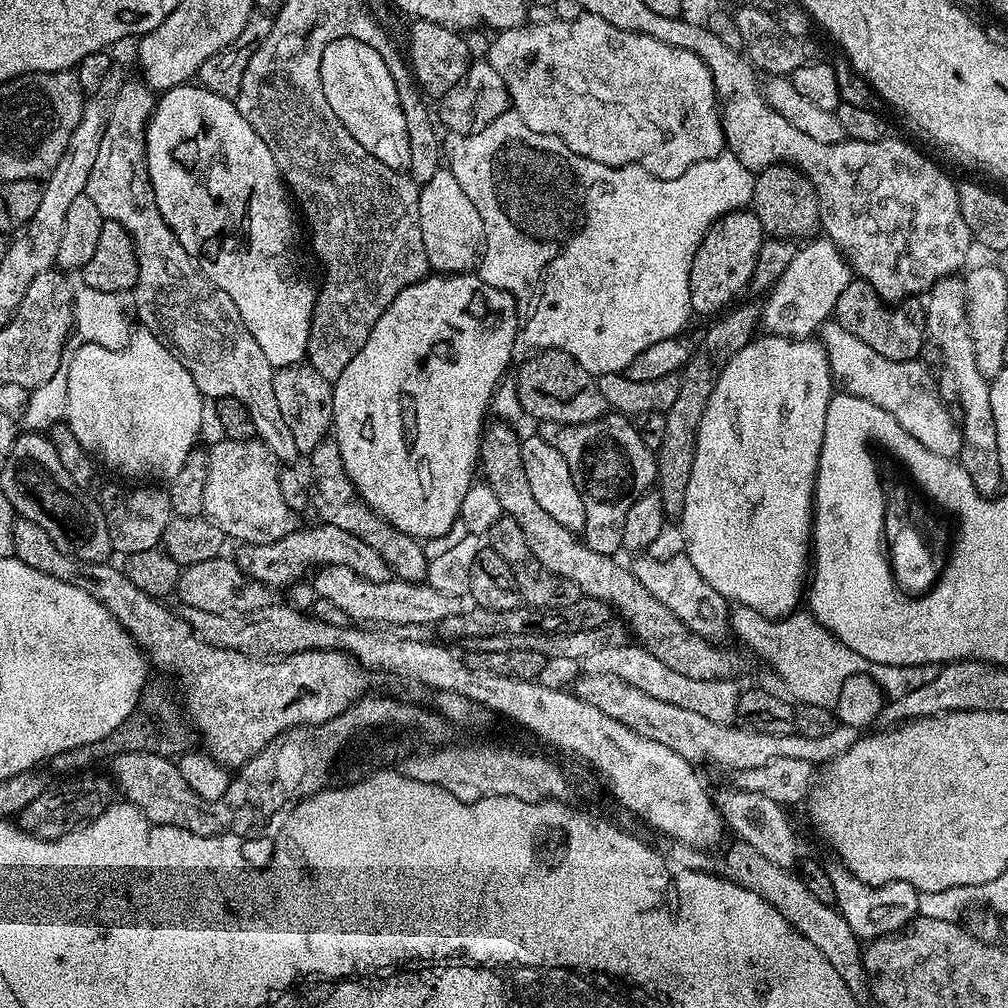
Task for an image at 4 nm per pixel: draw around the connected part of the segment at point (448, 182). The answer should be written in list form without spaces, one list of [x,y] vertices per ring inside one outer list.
[[[441,166],[423,181],[418,198],[418,214],[422,226],[422,246],[426,246],[426,258],[428,267],[436,274],[468,274],[479,265],[482,259],[484,247],[484,227],[482,226],[482,214],[470,198],[466,198],[466,190],[458,186],[458,178],[454,178],[451,168]]]

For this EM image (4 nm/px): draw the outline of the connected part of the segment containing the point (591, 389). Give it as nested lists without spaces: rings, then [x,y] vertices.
[[[556,348],[537,351],[520,368],[516,376],[516,396],[520,399],[520,408],[536,422],[549,420],[555,424],[581,424],[594,422],[609,415],[610,409],[602,390],[598,390],[596,377],[590,375],[570,354],[559,352]]]

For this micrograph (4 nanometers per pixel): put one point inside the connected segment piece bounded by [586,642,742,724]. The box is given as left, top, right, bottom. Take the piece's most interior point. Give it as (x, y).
(716, 699)

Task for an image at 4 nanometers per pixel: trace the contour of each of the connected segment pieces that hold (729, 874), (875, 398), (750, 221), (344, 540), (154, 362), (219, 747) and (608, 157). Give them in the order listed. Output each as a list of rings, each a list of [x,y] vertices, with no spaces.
[[[743,842],[734,844],[736,845],[733,846],[732,852],[726,853],[724,857],[712,857],[712,854],[707,851],[677,843],[676,849],[672,852],[673,861],[671,860],[671,863],[673,865],[676,863],[678,867],[684,868],[680,870],[688,872],[723,874],[738,886],[742,886],[746,890],[758,894],[766,902],[770,902],[770,906],[774,906],[774,910],[778,910],[778,914],[782,914],[782,918],[786,918],[786,922],[790,922],[792,928],[801,932],[820,951],[822,958],[826,958],[826,962],[830,962],[830,966],[834,966],[834,970],[838,970],[838,974],[842,978],[842,982],[846,982],[850,994],[861,1002],[867,1001],[870,996],[870,977],[864,969],[862,944],[857,940],[854,930],[850,930],[850,926],[846,926],[846,918],[842,918],[842,914],[837,912],[833,905],[818,902],[818,898],[814,898],[814,894],[810,894],[806,882],[802,882],[793,869],[774,865],[748,844]]]
[[[835,322],[821,324],[818,329],[818,339],[828,351],[832,383],[840,392],[848,392],[852,396],[866,398],[870,402],[874,402],[874,406],[882,406],[882,410],[890,413],[898,422],[898,426],[902,426],[902,430],[906,430],[906,434],[918,438],[918,442],[922,442],[922,446],[926,446],[926,450],[934,450],[934,454],[942,454],[942,458],[950,458],[951,460],[959,457],[964,445],[964,433],[958,427],[954,416],[952,420],[951,414],[948,413],[948,408],[944,405],[939,390],[936,389],[936,380],[932,377],[931,370],[926,365],[920,364],[919,359],[891,360],[890,358],[882,358],[882,354],[878,354],[878,350],[870,350],[870,346],[866,346],[866,342],[854,338],[854,334],[850,334],[850,330],[846,330]]]
[[[751,210],[727,212],[723,218],[713,222],[702,238],[690,266],[690,302],[693,313],[701,312],[708,317],[723,313],[737,299],[735,296],[751,285],[758,254],[765,239],[762,222],[758,222],[755,212]]]
[[[323,522],[317,525],[317,528],[297,527],[296,531],[288,534],[286,538],[274,541],[273,544],[240,544],[237,552],[234,553],[236,565],[247,576],[273,590],[284,588],[287,584],[302,579],[304,575],[307,577],[310,570],[315,570],[325,564],[346,566],[359,576],[365,576],[370,582],[389,580],[388,567],[382,562],[382,554],[378,554],[378,550],[366,546],[362,538],[354,534],[346,534],[346,530],[338,530],[338,526],[330,526]]]
[[[141,327],[139,331],[133,331],[129,335],[128,342],[123,348],[107,348],[95,342],[84,342],[79,345],[81,348],[73,354],[72,361],[69,364],[67,361],[66,364],[68,377],[64,380],[65,417],[63,416],[63,419],[74,434],[74,438],[78,438],[78,442],[84,447],[84,451],[99,463],[101,460],[106,467],[113,468],[114,471],[121,472],[124,476],[149,476],[152,479],[149,481],[167,482],[172,479],[174,474],[178,474],[178,470],[182,470],[182,462],[186,462],[186,458],[197,445],[201,428],[201,414],[204,408],[204,396],[203,393],[198,391],[190,370],[186,370],[186,366],[182,366],[180,359],[173,354],[170,348],[164,345],[164,341],[159,340],[148,328]]]
[[[13,519],[12,555],[26,562],[26,566],[34,566],[34,570],[42,570],[42,574],[50,574],[54,578],[65,580],[86,590],[86,594],[93,596],[99,604],[104,604],[115,620],[132,635],[133,642],[144,653],[149,665],[155,671],[157,668],[158,671],[173,676],[168,678],[178,685],[183,711],[194,725],[194,732],[199,743],[200,740],[204,743],[201,744],[203,751],[229,770],[241,768],[247,760],[265,751],[273,741],[292,728],[325,724],[338,718],[338,714],[345,712],[352,704],[357,704],[369,691],[369,673],[347,652],[299,652],[293,656],[263,660],[258,656],[247,656],[238,650],[219,648],[206,643],[189,626],[183,615],[176,613],[175,616],[164,605],[167,603],[138,590],[138,586],[134,586],[134,582],[130,582],[128,575],[117,565],[115,568],[112,562],[95,564],[89,560],[76,560],[70,554],[58,550],[58,546],[54,546],[46,530],[42,530],[42,526],[34,526],[34,522],[29,520]]]
[[[587,14],[579,16],[576,20],[549,18],[549,20],[542,21],[541,24],[532,23],[525,22],[519,28],[505,28],[497,31],[493,35],[496,37],[493,38],[492,45],[486,52],[490,66],[494,66],[494,70],[498,70],[498,74],[502,74],[502,82],[506,82],[511,107],[520,115],[522,122],[526,122],[526,126],[530,126],[530,130],[538,130],[538,134],[557,136],[559,140],[566,142],[566,146],[570,146],[570,150],[574,150],[574,154],[582,154],[594,162],[602,162],[606,166],[615,168],[621,168],[624,164],[637,164],[663,180],[678,178],[682,174],[686,174],[686,170],[690,170],[690,166],[694,166],[698,162],[706,162],[725,151],[722,108],[718,103],[716,87],[712,81],[710,70],[706,66],[706,62],[702,58],[698,58],[698,54],[694,54],[690,50],[682,50],[678,46],[666,46],[666,42],[658,42],[658,38],[650,38],[641,32],[631,32],[622,30],[618,26],[610,26],[610,22]]]

